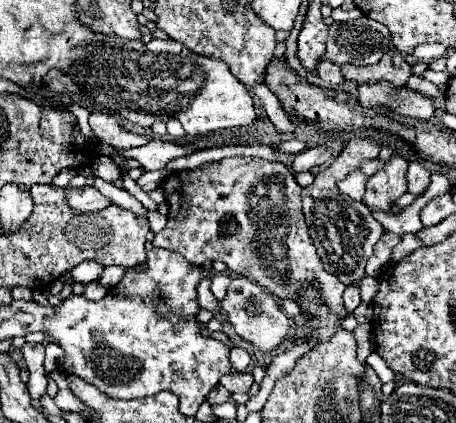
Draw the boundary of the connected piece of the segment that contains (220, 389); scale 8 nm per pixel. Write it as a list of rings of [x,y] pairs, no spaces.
[[[218,384],[216,388],[212,388],[212,392],[208,394],[208,398],[206,398],[206,400],[208,400],[208,402],[214,406],[214,404],[228,402],[228,400],[230,400],[230,396],[232,396],[232,394],[230,394],[230,392],[228,392],[224,386],[220,386],[220,384]]]

